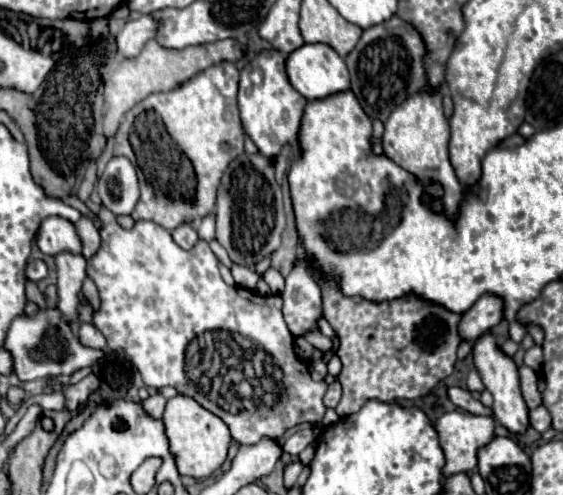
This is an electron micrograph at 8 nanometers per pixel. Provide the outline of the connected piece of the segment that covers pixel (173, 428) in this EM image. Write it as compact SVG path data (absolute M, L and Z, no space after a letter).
M176 395L176 397L168 399L162 419L164 419L166 437L170 443L170 453L176 461L180 475L204 479L204 477L210 477L224 463L228 445L232 441L230 431L220 417L216 417L214 413L200 407L192 397Z

